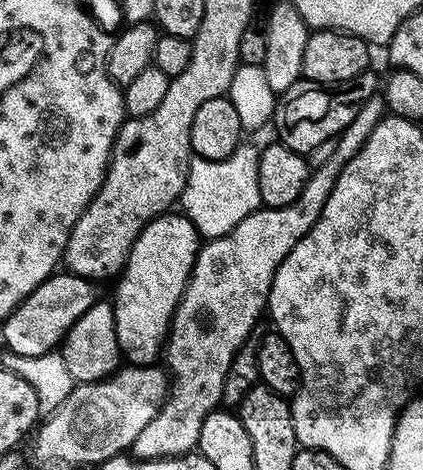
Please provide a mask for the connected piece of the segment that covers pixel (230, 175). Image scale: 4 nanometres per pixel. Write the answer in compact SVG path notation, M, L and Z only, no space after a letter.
M247 141L237 145L226 160L206 160L195 155L189 158L178 203L203 238L212 240L228 234L246 215L252 214L261 206L258 191L259 161L259 148Z

